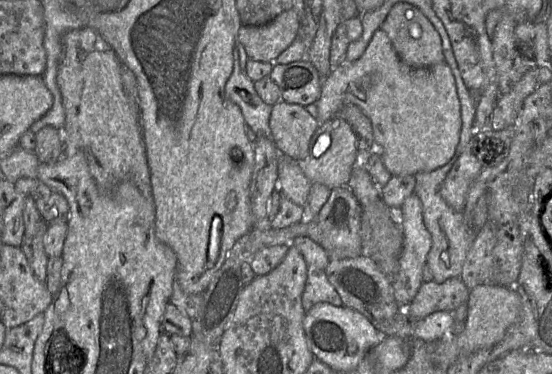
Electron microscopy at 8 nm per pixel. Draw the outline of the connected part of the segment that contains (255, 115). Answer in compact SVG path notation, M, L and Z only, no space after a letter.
M236 45L233 48L233 70L225 84L225 95L239 106L245 124L257 137L272 138L269 118L273 106L259 97L254 82L242 73Z

